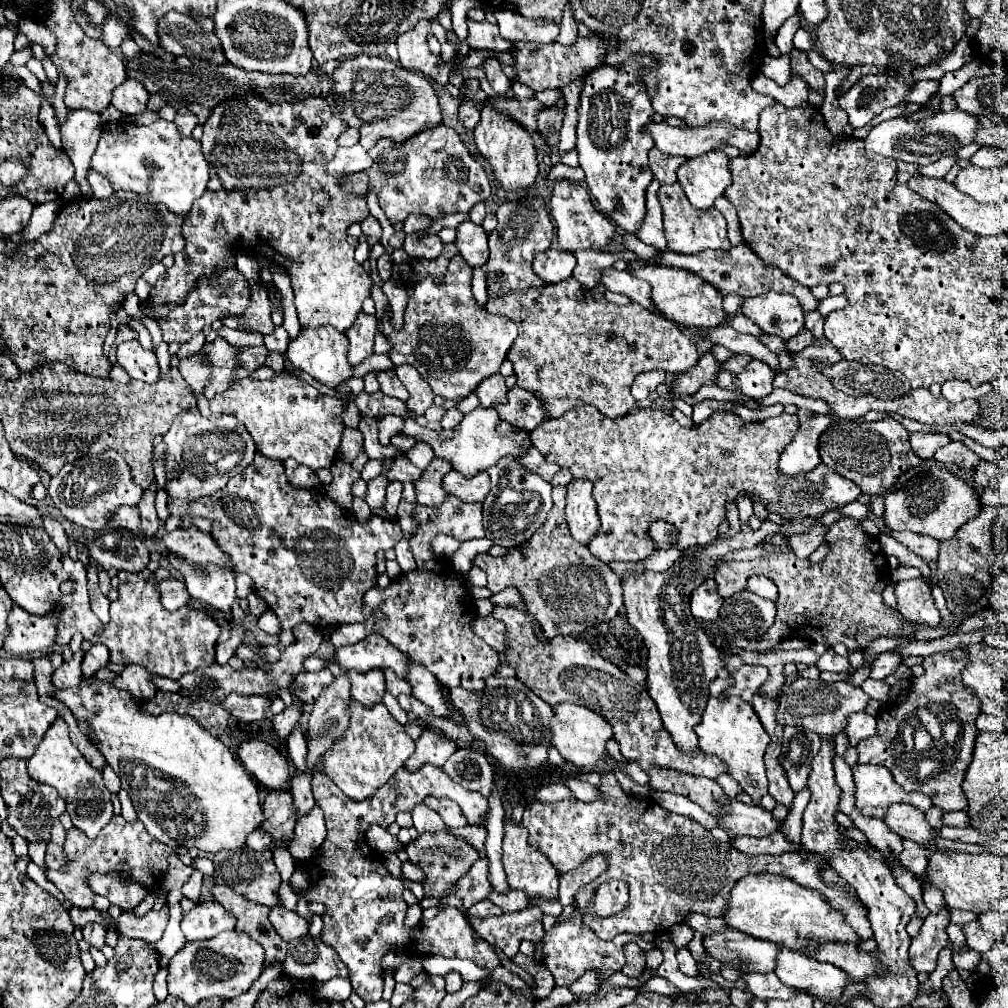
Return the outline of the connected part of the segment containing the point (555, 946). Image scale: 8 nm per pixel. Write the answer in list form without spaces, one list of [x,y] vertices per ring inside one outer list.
[[[575,913],[569,921],[565,923],[555,923],[551,931],[545,933],[543,937],[543,959],[547,969],[553,973],[557,985],[573,985],[577,979],[581,979],[587,971],[599,971],[605,975],[599,975],[601,979],[607,979],[609,975],[621,971],[625,965],[625,955],[623,949],[615,947],[609,941],[603,941],[581,923],[581,915]]]

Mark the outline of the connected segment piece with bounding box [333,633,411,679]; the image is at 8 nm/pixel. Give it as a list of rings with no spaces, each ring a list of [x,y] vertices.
[[[371,633],[355,645],[335,649],[333,661],[343,669],[355,669],[361,673],[371,669],[393,669],[401,679],[407,677],[411,665],[411,659],[381,633]]]

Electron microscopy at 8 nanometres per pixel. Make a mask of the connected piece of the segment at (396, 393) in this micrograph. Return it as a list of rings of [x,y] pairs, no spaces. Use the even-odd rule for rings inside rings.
[[[389,369],[389,371],[379,371],[377,373],[377,381],[381,385],[381,393],[383,395],[389,395],[389,397],[397,397],[401,401],[405,401],[409,397],[407,389],[401,385],[401,381],[397,379],[395,375],[395,369]]]

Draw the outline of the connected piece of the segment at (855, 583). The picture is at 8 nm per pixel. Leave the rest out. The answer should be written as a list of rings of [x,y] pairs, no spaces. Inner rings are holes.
[[[843,517],[829,527],[827,541],[831,543],[831,551],[817,565],[809,565],[807,559],[801,561],[789,553],[789,549],[783,547],[783,535],[777,533],[763,541],[767,549],[763,559],[731,561],[717,567],[715,583],[723,597],[745,589],[749,575],[765,575],[779,589],[779,599],[775,603],[777,617],[769,633],[765,633],[761,641],[737,641],[735,637],[729,637],[731,643],[747,651],[767,651],[781,639],[793,635],[805,637],[813,643],[845,643],[849,649],[861,651],[873,639],[881,635],[895,635],[901,629],[903,619],[883,605],[881,599],[885,585],[891,581],[891,567],[887,563],[887,555],[881,551],[879,539],[863,533],[857,519]]]

